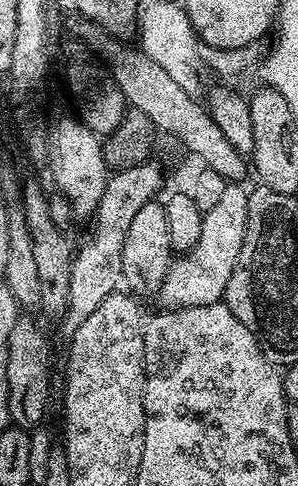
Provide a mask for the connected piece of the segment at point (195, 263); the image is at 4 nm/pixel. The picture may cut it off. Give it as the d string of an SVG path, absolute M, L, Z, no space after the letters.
M228 184L224 188L220 201L202 215L200 240L196 242L196 248L171 261L168 276L156 295L165 309L177 310L180 306L203 306L223 301L246 235L250 196L247 187L244 187L242 184Z

